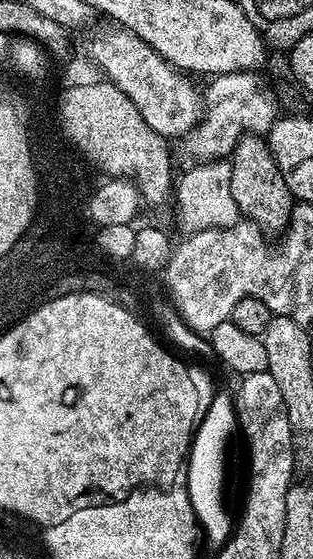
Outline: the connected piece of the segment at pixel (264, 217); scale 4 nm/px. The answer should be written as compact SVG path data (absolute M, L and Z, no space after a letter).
M246 133L240 137L231 158L230 191L241 211L267 234L280 234L288 228L292 218L295 197L273 156L268 140L261 134Z

